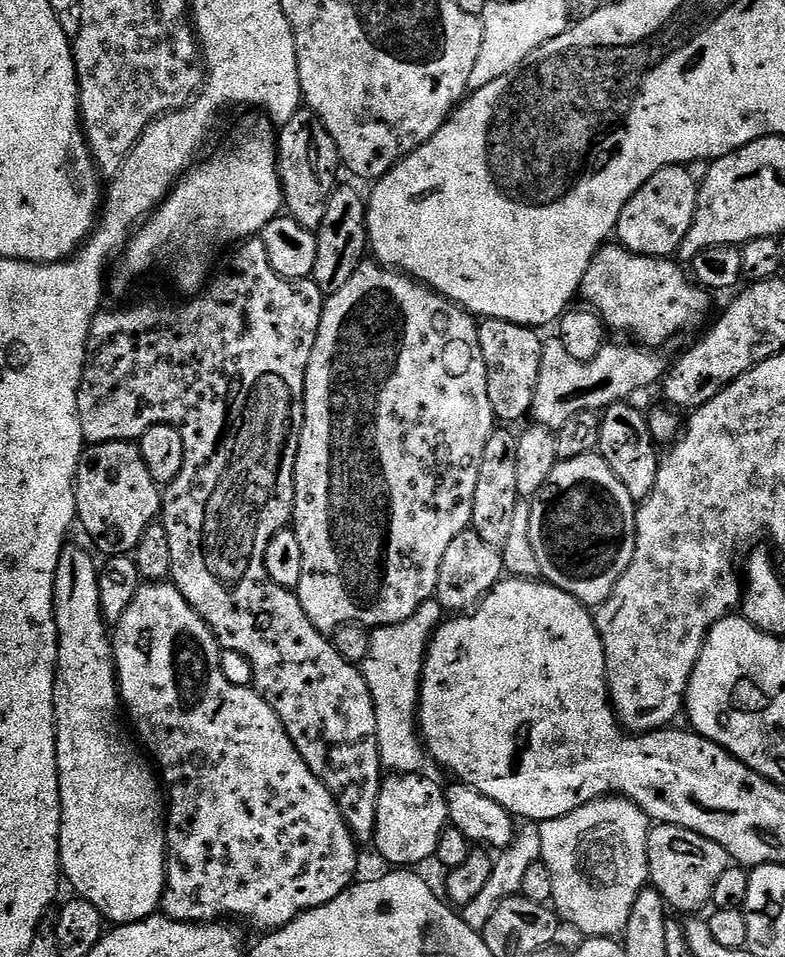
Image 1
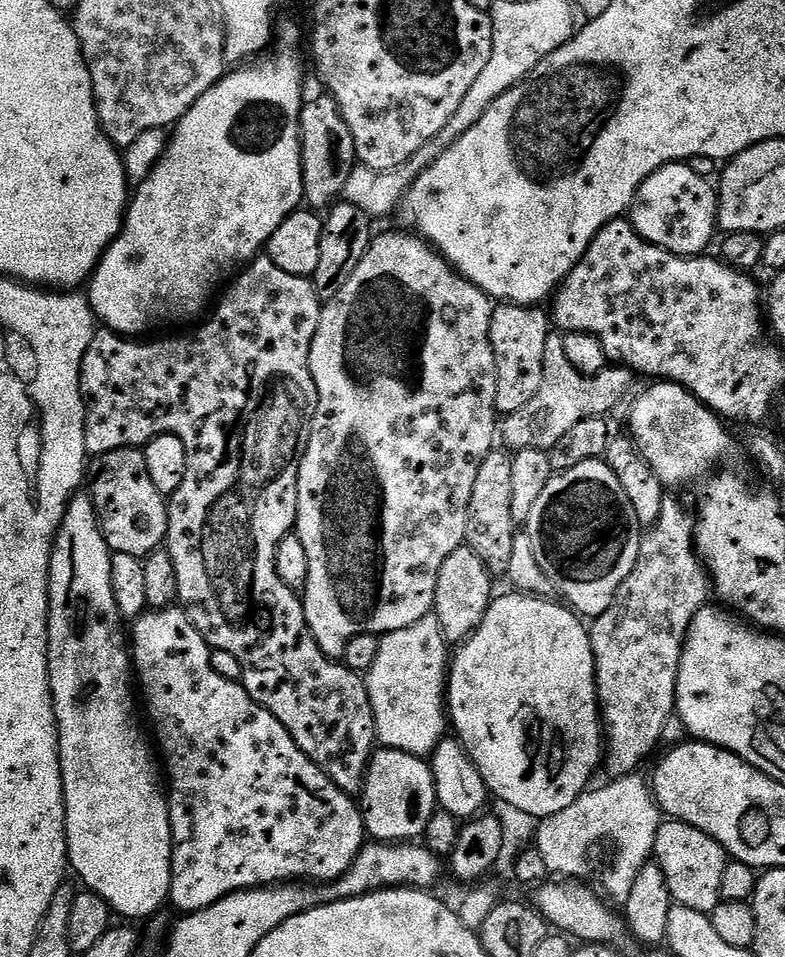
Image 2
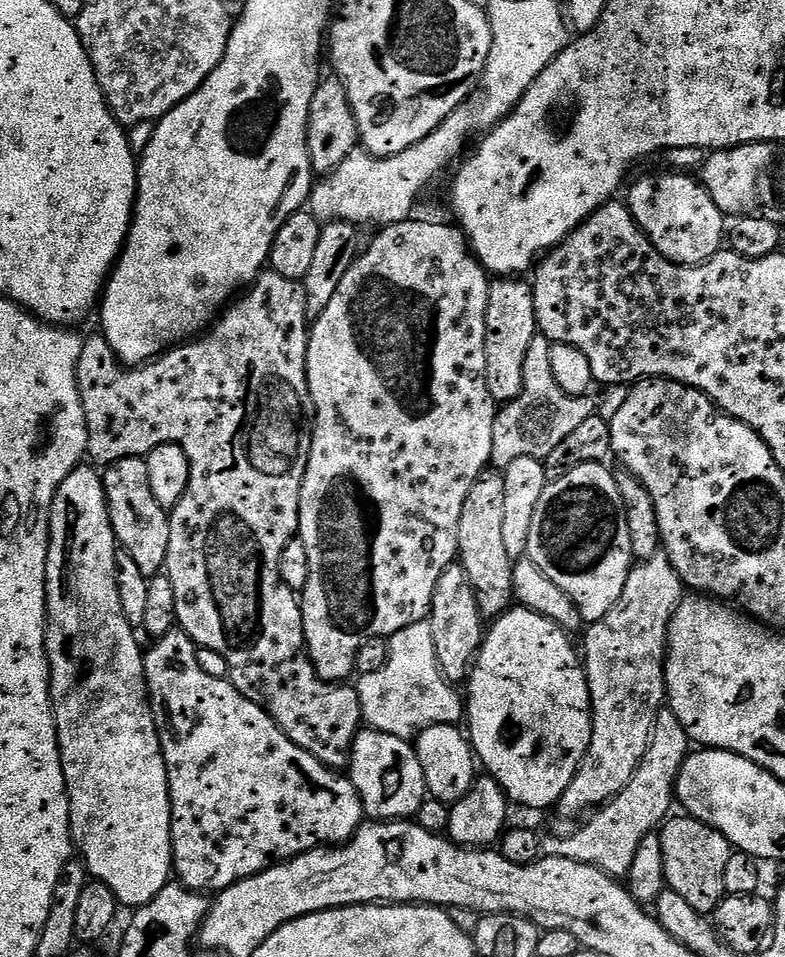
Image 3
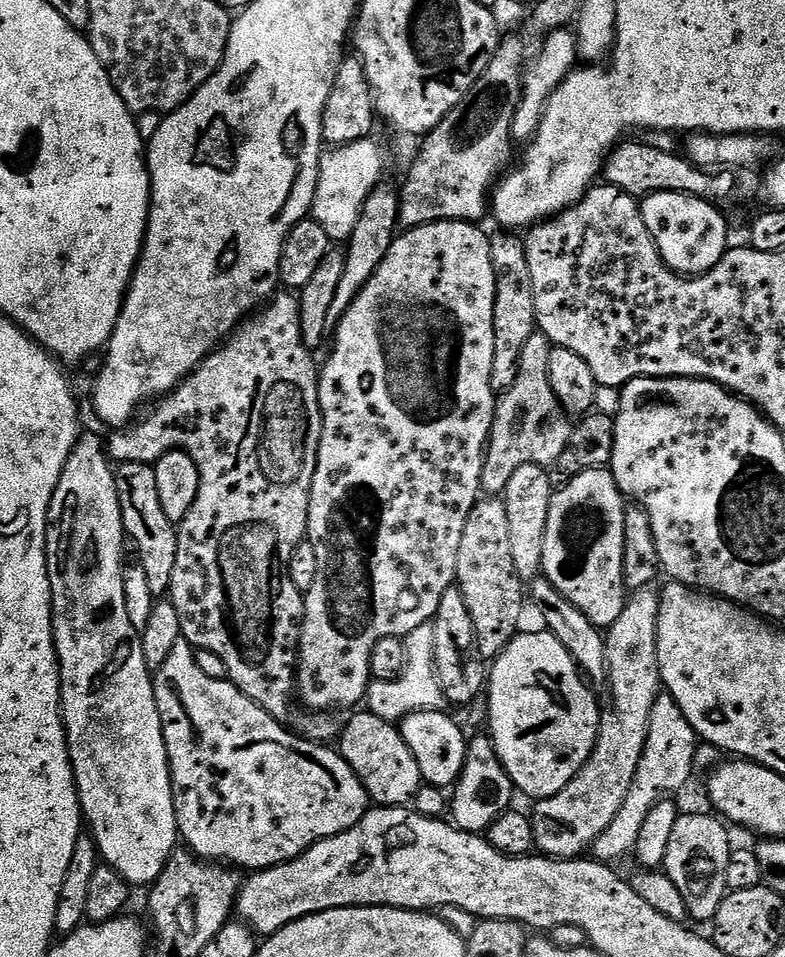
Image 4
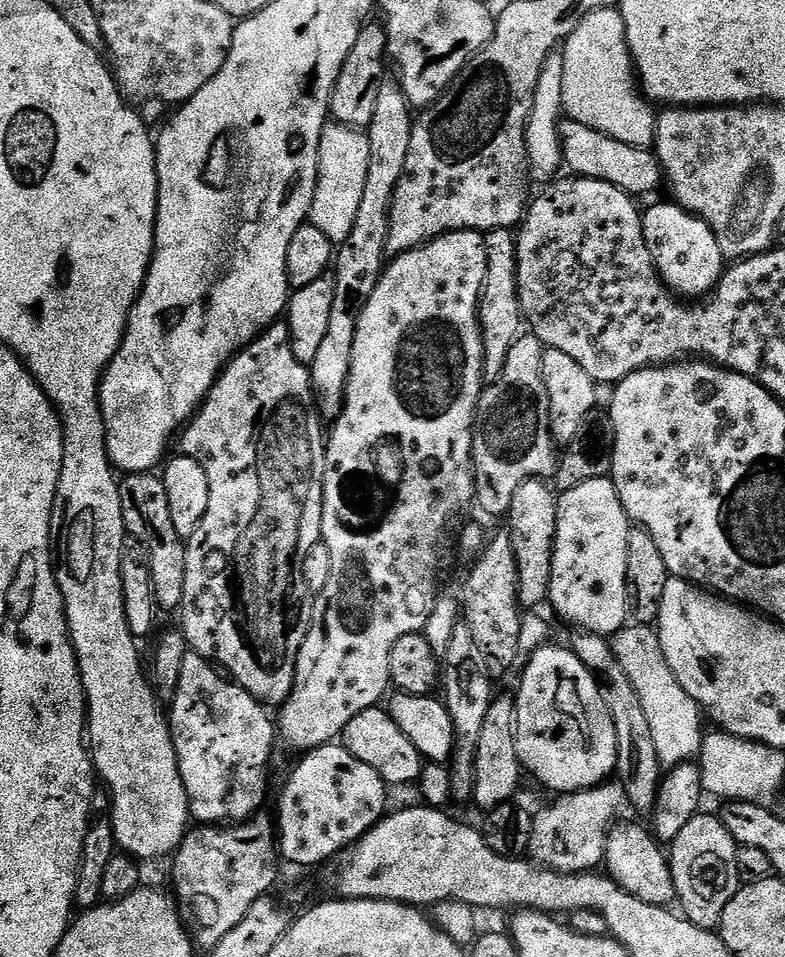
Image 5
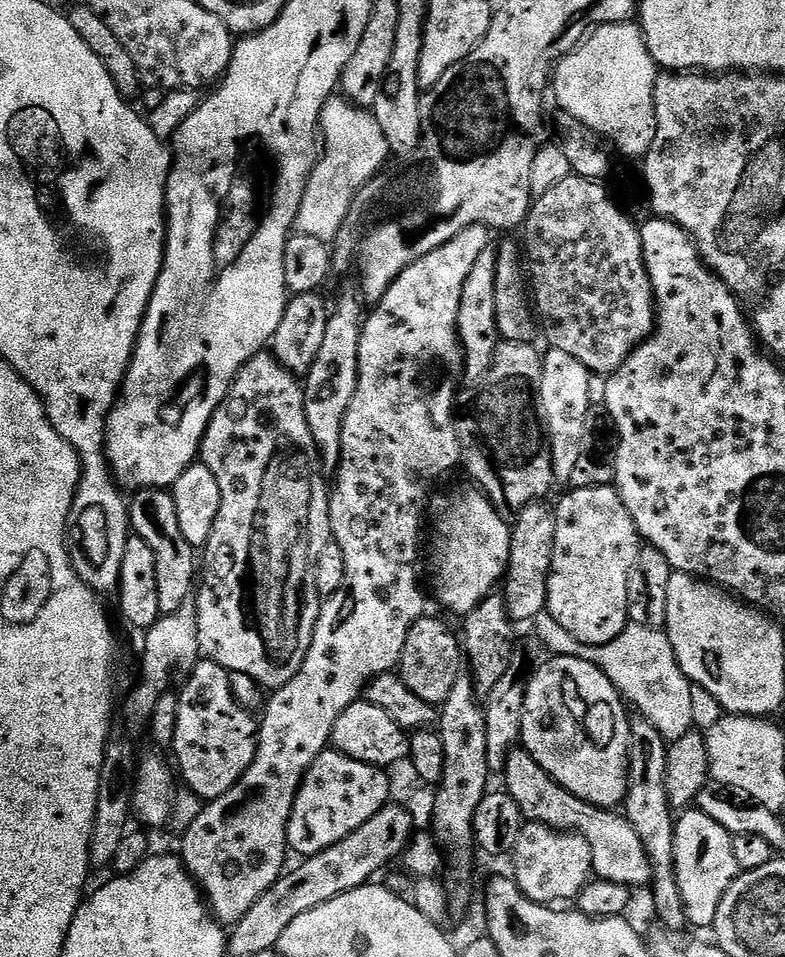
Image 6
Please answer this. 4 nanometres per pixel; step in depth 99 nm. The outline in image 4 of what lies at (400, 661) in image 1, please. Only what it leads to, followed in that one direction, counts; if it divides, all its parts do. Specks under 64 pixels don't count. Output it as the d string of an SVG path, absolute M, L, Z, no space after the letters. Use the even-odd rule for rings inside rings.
M431 622L418 626L404 641L404 669L392 680L372 680L366 697L367 711L378 718L399 722L415 712L434 710L443 712L446 708L444 691L436 677L434 662L434 626Z

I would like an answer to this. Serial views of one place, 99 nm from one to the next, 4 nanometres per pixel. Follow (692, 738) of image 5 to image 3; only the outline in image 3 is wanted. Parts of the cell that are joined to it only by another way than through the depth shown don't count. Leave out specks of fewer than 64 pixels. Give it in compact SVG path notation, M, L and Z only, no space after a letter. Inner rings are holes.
M661 710L656 719L652 745L648 747L642 765L643 771L652 776L638 774L616 795L616 799L595 809L577 832L561 840L556 836L549 840L547 837L542 844L543 851L549 856L589 864L613 878L627 877L630 866L634 866L634 854L638 854L638 846L642 846L642 838L653 835L669 819L677 795L676 777L689 754L690 741L682 722L678 722L671 710Z

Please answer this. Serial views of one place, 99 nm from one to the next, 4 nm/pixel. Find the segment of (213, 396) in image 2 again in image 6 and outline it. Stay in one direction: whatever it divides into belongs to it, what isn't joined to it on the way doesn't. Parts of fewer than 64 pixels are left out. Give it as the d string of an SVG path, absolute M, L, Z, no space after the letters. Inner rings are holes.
M262 351L254 358L247 360L240 373L234 378L226 398L220 403L218 410L214 410L214 418L210 418L208 429L200 442L198 456L210 470L210 474L218 478L218 490L222 494L218 518L214 518L214 530L210 530L210 538L202 549L202 575L194 592L200 656L206 660L212 660L230 674L244 674L252 678L261 689L285 688L294 678L294 674L298 674L310 650L314 626L320 617L322 603L322 597L314 586L314 562L322 551L322 546L326 546L332 540L332 523L328 509L330 488L329 485L324 485L324 476L320 473L322 453L314 446L314 438L310 434L310 422L306 422L306 406L301 381L291 376L276 361L276 357L267 351Z

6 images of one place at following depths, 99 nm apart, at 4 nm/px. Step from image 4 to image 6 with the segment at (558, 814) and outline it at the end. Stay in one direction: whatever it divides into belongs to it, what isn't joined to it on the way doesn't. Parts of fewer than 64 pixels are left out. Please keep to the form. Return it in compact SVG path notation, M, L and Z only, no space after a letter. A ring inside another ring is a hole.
M531 822L525 823L524 829L518 834L518 842L514 842L514 850L510 853L511 860L511 871L514 873L516 884L522 890L522 894L526 894L526 898L530 898L536 904L556 906L561 903L559 900L575 901L593 875L590 844L586 842L586 838L574 832L555 832L553 828Z

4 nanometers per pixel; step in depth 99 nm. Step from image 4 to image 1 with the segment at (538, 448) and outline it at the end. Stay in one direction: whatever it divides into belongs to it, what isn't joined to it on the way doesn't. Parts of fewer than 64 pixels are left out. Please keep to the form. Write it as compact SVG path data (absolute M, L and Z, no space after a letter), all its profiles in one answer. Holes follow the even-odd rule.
M550 338L544 340L544 349L542 350L542 366L538 374L538 390L534 390L534 402L530 413L531 419L535 423L542 425L543 428L551 428L553 430L566 426L566 422L570 422L570 418L574 418L574 414L578 414L582 410L590 410L595 412L609 408L612 404L619 404L632 398L639 388L644 388L647 384L659 385L663 381L669 367L669 357L660 355L659 351L637 346L632 342L620 342L624 344L605 343L602 350L598 350L598 354L594 354L594 358L589 360L579 360L573 358L572 355L566 354L566 346L558 338Z

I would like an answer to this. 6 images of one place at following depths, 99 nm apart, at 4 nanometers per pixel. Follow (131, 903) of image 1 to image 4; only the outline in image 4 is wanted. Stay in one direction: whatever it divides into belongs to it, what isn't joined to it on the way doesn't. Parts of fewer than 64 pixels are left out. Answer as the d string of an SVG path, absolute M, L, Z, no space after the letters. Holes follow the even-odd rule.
M81 435L76 441L70 458L62 470L62 478L54 490L52 504L48 508L48 581L52 591L52 641L56 647L56 658L60 666L60 716L64 719L64 733L68 739L68 757L72 763L72 773L76 779L76 789L80 799L80 814L83 823L92 831L91 843L95 844L99 859L108 864L118 874L122 874L129 886L145 884L151 886L162 874L166 862L178 848L178 829L176 826L176 807L172 793L172 771L168 765L166 738L162 730L162 718L158 714L156 686L153 673L146 666L146 658L142 658L142 642L140 633L130 622L130 614L126 611L126 594L124 593L124 544L126 533L120 495L116 489L116 474L103 439L96 436Z

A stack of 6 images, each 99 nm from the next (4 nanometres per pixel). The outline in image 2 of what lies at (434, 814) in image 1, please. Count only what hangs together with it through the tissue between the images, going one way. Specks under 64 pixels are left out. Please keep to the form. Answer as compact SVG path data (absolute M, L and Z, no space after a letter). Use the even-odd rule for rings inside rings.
M377 747L368 764L368 773L364 776L362 793L362 811L364 814L365 833L376 842L416 842L421 839L432 815L437 812L436 791L432 777L432 765L427 759L410 754L402 754L400 750Z

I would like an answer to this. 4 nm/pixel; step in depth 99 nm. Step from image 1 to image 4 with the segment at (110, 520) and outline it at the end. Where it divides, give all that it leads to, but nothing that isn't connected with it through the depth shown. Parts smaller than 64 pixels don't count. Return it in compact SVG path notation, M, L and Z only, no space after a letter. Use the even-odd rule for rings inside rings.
M124 462L121 468L115 469L116 489L120 495L124 530L129 541L136 543L140 551L138 567L146 574L146 582L150 582L153 597L160 598L171 589L174 574L174 558L178 554L176 541L177 525L166 518L166 510L162 510L162 498L158 498L158 478L156 469L151 463Z

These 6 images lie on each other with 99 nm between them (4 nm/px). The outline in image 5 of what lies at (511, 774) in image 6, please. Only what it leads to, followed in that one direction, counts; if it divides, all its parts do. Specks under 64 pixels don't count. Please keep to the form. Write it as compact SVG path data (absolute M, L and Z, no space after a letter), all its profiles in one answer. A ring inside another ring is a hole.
M613 823L608 829L608 849L604 851L603 867L621 892L628 892L634 898L650 906L663 908L676 900L676 887L672 877L672 865L651 831L640 824Z

